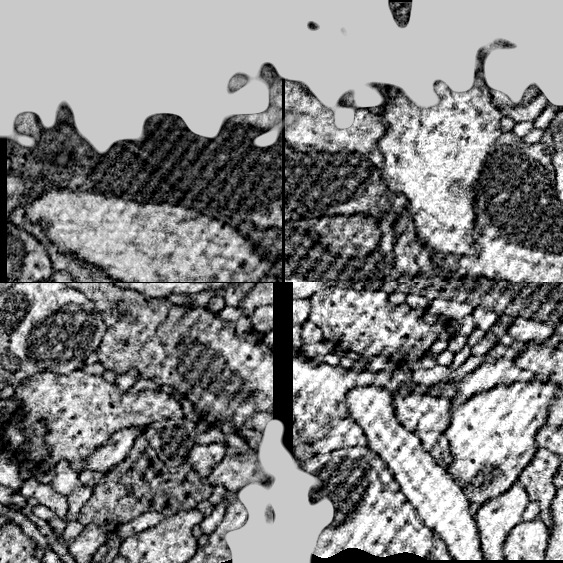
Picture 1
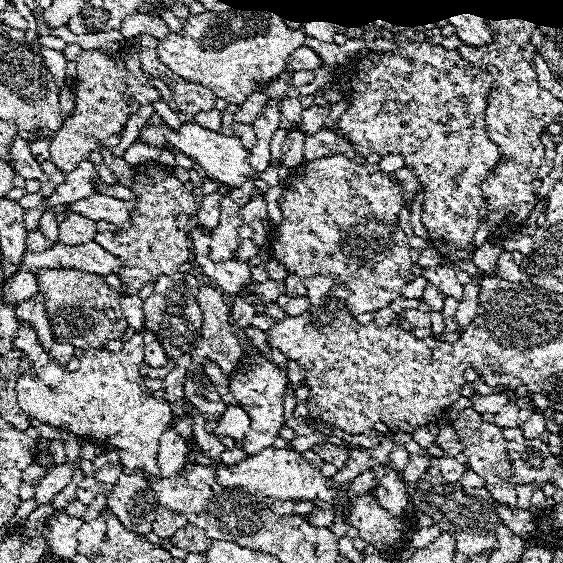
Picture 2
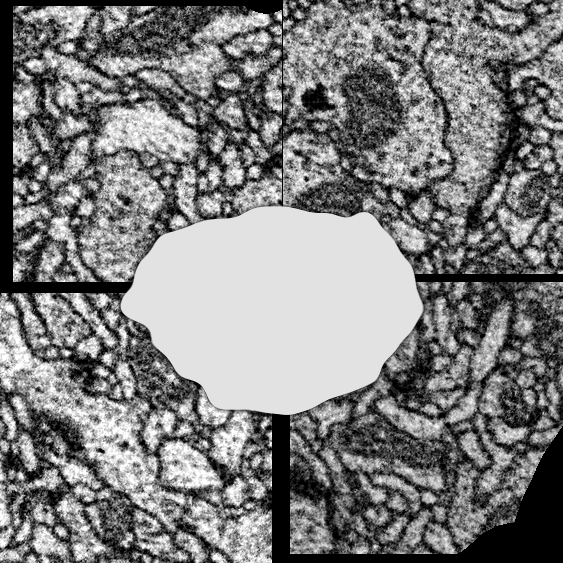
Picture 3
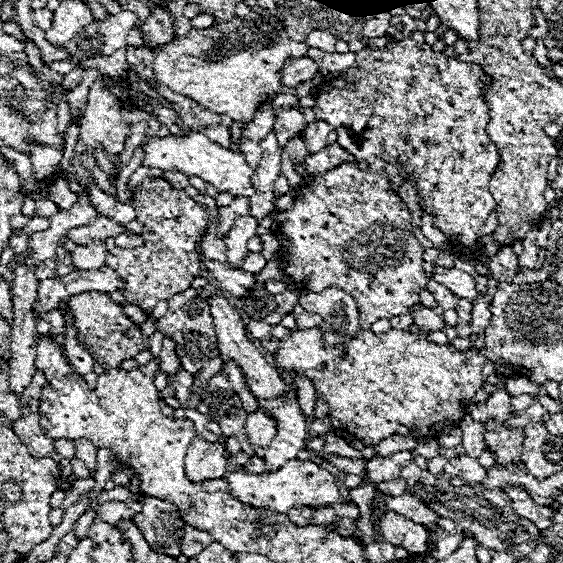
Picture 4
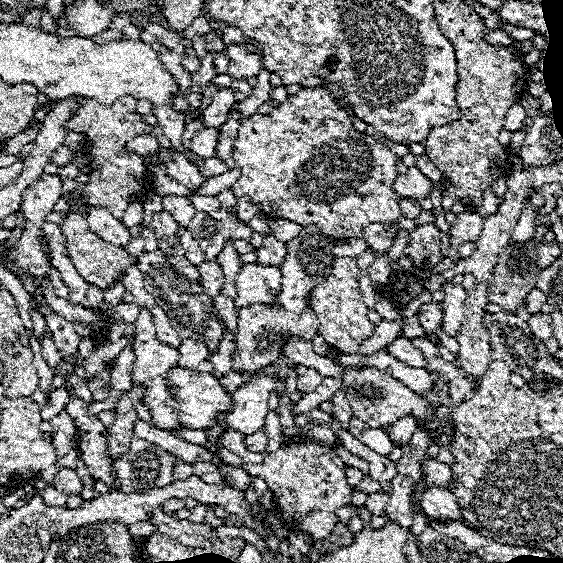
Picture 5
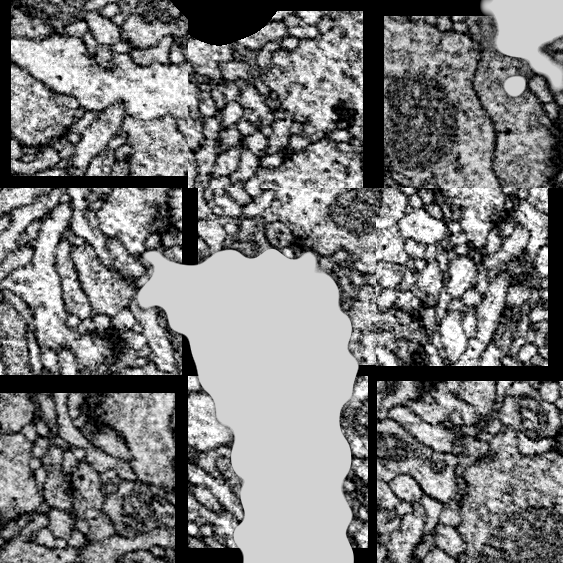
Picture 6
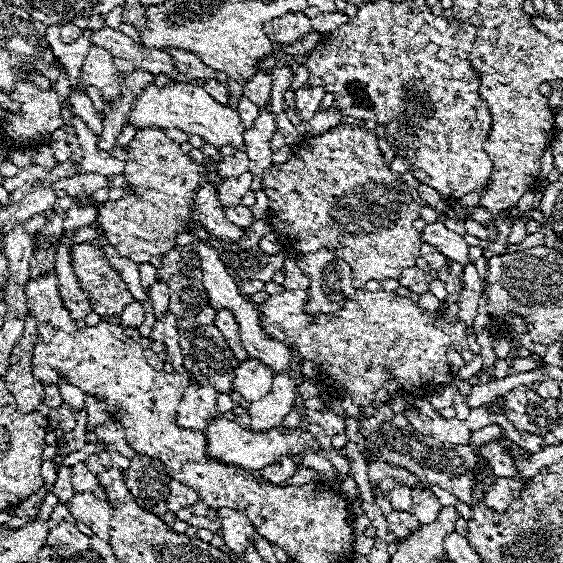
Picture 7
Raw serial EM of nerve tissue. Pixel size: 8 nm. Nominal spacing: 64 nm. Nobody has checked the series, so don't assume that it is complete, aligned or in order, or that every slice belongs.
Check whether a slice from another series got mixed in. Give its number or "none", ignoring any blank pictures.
1

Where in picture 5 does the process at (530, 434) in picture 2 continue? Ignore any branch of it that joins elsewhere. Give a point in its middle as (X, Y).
(541, 323)

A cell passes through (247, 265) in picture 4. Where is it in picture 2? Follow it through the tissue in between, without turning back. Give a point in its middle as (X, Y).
(247, 251)

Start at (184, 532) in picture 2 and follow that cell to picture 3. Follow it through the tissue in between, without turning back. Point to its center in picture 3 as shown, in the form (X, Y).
(162, 546)

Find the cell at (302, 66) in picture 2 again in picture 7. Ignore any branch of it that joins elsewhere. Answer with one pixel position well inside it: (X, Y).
(288, 29)

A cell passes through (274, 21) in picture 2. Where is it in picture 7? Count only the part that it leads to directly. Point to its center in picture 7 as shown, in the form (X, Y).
(223, 20)

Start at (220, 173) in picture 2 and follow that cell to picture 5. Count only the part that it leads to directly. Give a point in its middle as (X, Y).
(61, 67)

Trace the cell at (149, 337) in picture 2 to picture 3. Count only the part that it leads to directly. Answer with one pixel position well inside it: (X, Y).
(112, 316)

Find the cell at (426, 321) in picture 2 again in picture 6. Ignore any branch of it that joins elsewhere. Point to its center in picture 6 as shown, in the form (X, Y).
(388, 274)

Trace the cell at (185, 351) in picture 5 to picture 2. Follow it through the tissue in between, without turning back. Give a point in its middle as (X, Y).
(173, 450)

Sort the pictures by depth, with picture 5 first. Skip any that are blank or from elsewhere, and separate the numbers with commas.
5, 6, 3, 7, 4, 2

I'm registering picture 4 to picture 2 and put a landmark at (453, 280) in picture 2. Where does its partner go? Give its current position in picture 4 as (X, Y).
(468, 282)

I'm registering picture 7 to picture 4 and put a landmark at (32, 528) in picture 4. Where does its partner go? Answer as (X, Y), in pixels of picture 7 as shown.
(19, 478)

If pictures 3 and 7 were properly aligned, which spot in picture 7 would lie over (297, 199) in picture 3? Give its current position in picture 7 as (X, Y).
(335, 196)

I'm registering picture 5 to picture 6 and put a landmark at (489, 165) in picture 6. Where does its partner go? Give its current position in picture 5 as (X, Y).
(454, 95)

